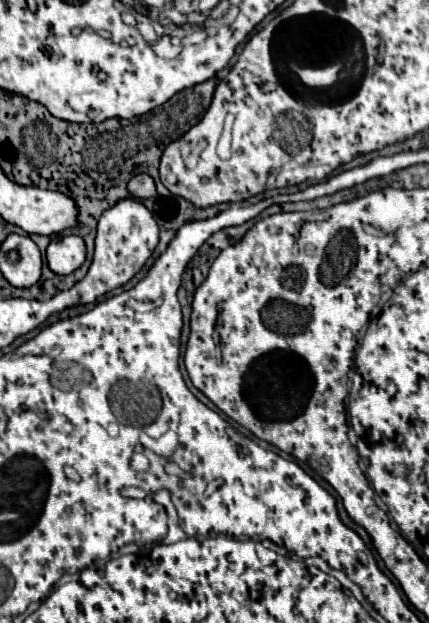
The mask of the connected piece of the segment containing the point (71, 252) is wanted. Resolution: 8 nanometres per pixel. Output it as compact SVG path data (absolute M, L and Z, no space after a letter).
M63 236L49 244L47 264L55 274L71 274L85 262L85 242L81 236Z

